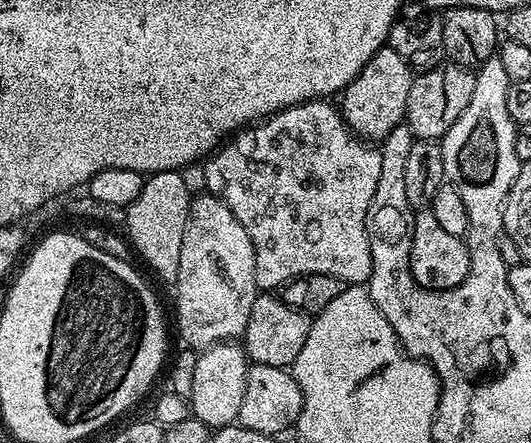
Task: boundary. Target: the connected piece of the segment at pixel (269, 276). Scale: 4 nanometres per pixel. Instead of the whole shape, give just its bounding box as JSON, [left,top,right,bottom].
[202,99,382,289]

